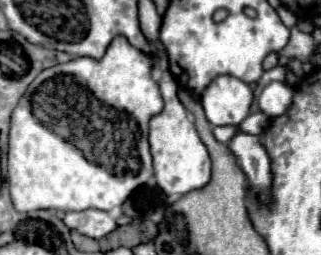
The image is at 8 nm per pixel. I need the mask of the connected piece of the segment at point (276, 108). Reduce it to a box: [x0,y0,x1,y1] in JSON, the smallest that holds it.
[257,81,293,117]

